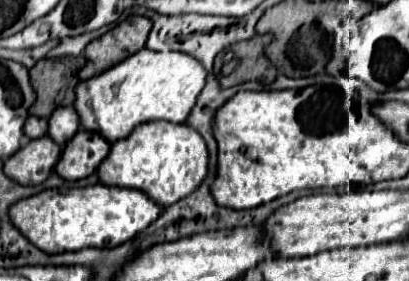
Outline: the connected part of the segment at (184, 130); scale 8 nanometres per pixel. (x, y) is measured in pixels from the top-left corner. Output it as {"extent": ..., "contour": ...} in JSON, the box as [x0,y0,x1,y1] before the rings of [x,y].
{"extent":[97,120,207,208],"contour":[[[165,120],[143,122],[127,138],[113,142],[111,154],[103,160],[97,172],[103,184],[141,190],[163,208],[189,196],[207,176],[207,148],[203,138],[185,124]]]}

